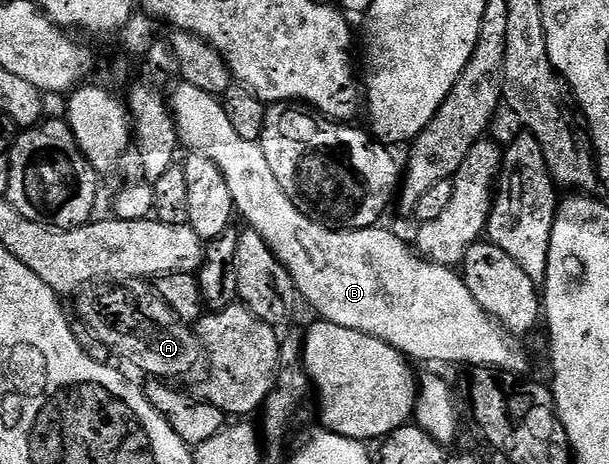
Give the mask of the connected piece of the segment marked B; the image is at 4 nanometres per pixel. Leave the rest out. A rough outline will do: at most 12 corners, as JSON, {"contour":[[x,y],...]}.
{"contour":[[170,93],[321,321],[416,361],[524,369],[455,268],[385,227],[333,229],[278,187],[223,100]]}

